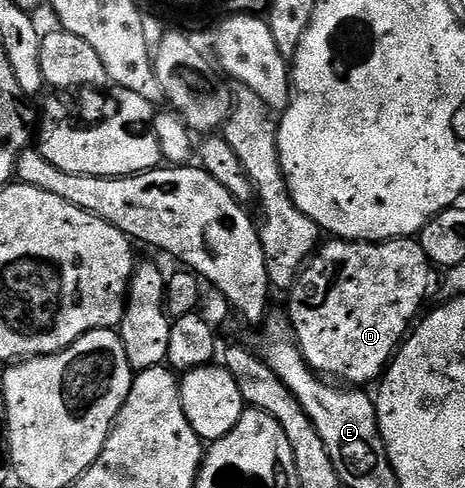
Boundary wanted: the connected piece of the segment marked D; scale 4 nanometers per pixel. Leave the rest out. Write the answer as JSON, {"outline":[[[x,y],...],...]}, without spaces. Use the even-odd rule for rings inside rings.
{"outline":[[[394,238],[390,242],[325,241],[319,247],[318,252],[308,259],[304,269],[300,272],[300,278],[294,283],[290,293],[287,295],[287,298],[289,297],[288,307],[286,307],[288,321],[292,323],[292,333],[296,336],[296,345],[299,346],[304,359],[307,360],[308,367],[321,376],[339,380],[344,384],[351,384],[356,388],[367,387],[367,382],[374,381],[373,383],[375,383],[391,363],[398,347],[409,333],[410,327],[417,321],[418,315],[421,313],[420,305],[423,304],[424,297],[428,294],[428,270],[430,271],[430,263],[426,252],[420,247],[419,241],[412,238]]]}

